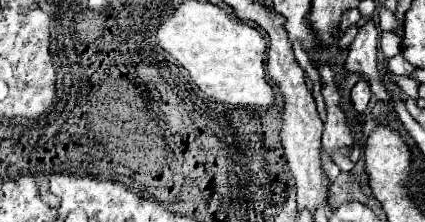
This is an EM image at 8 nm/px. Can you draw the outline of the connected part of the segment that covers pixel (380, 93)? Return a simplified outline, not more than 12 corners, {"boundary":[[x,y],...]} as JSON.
{"boundary":[[360,26],[346,58],[346,70],[370,80],[378,100],[388,92],[378,78],[378,26]]}

